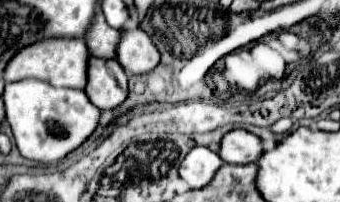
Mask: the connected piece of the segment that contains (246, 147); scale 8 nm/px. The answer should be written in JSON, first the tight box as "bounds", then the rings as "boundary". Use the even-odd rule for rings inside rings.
{"bounds":[219,129,263,165],"boundary":[[[233,129],[223,135],[221,139],[221,149],[219,157],[225,163],[233,165],[245,165],[245,163],[255,163],[263,153],[261,139],[245,129]]]}

